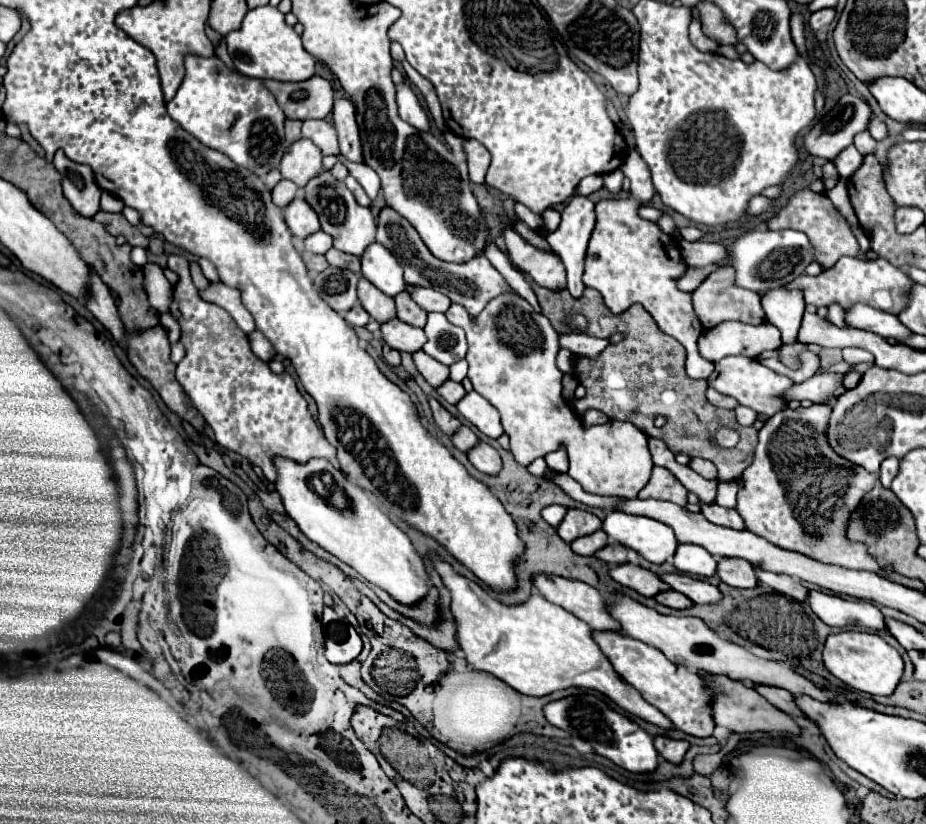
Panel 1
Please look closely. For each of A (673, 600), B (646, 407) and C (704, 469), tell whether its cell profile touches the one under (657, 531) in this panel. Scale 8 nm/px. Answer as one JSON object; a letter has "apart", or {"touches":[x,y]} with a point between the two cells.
{"A":"apart","B":"apart","C":"apart"}

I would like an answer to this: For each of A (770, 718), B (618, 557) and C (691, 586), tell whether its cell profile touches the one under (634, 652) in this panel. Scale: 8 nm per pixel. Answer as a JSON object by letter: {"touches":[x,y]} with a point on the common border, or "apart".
{"A":{"touches":[713,697]},"B":"apart","C":"apart"}

